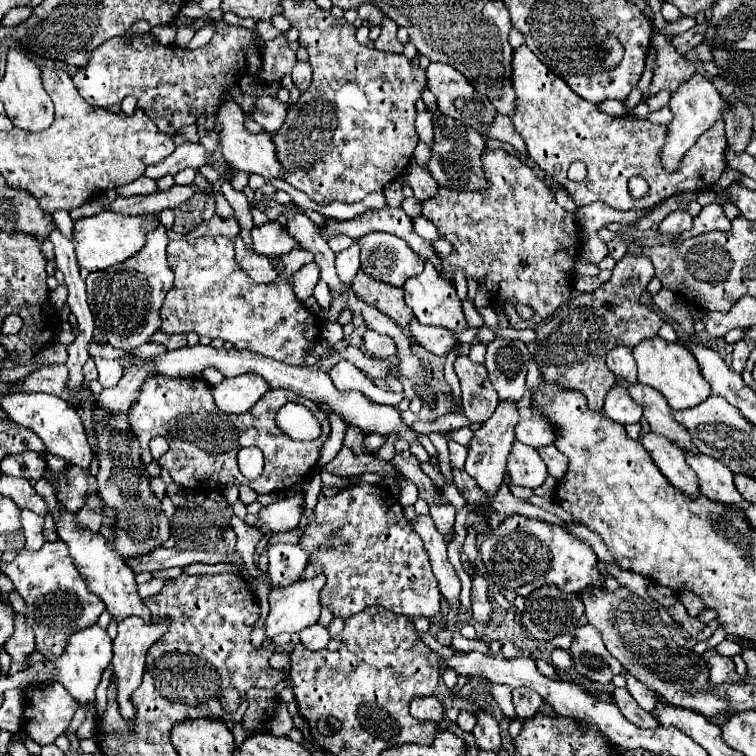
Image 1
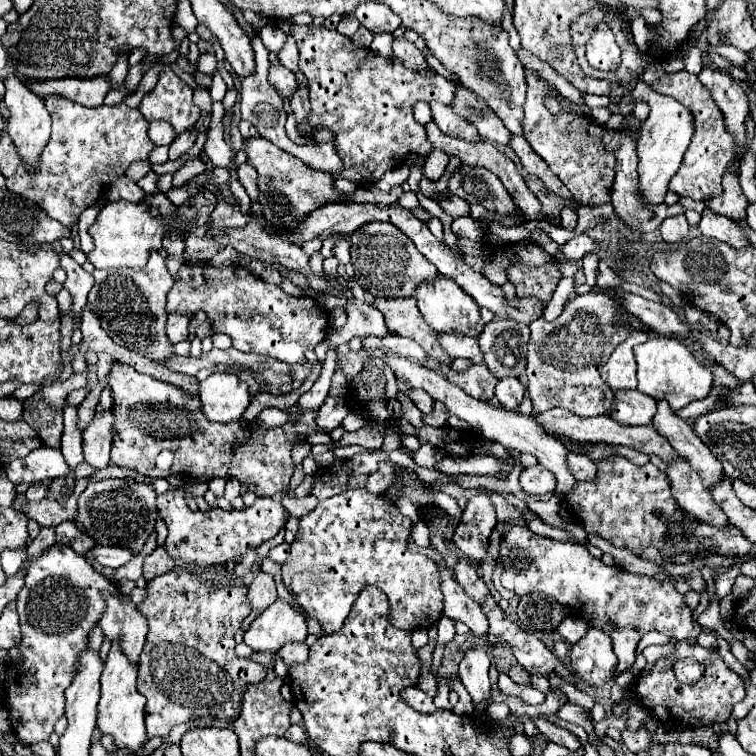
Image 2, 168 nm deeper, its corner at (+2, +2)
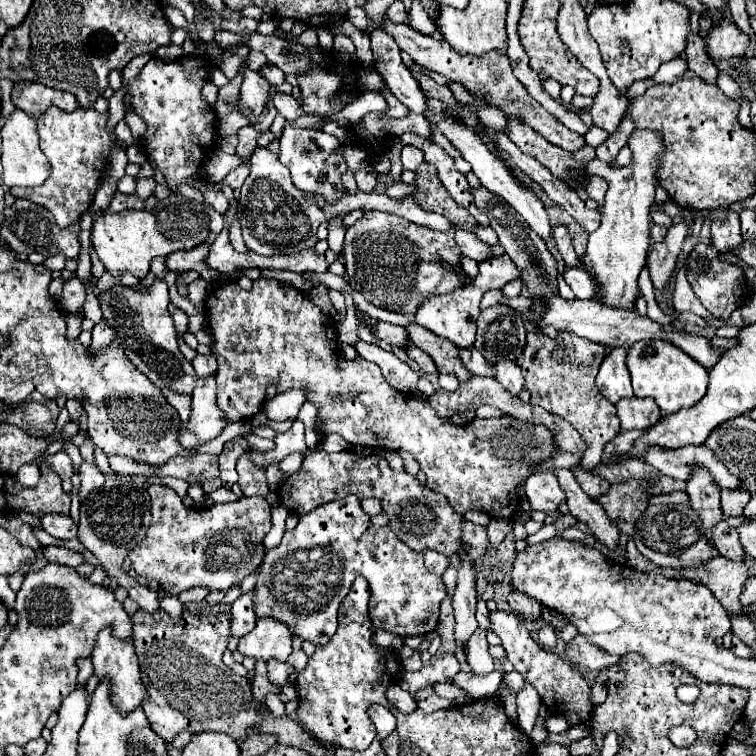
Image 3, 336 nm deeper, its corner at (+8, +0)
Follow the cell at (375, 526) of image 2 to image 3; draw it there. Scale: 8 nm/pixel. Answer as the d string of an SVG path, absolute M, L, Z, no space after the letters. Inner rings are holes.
M354 495L302 515L298 525L284 533L282 543L264 555L256 583L256 615L286 621L292 633L324 645L336 633L340 601L358 575L370 583L370 619L376 629L386 629L402 639L436 629L440 601L446 597L442 577L432 573L424 565L422 553L404 545L390 525L374 527Z

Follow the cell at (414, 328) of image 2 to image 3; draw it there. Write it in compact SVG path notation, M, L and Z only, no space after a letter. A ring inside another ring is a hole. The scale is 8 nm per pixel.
M410 323L404 329L406 329L408 339L432 357L432 361L438 367L438 373L454 373L462 383L470 377L470 373L464 369L464 365L458 357L458 349L456 349L456 345L452 345L452 341L446 341L444 337L436 337L434 333L420 327L418 323Z

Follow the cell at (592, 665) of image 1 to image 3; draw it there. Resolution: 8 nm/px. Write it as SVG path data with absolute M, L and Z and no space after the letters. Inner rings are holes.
M576 635L566 645L566 655L574 667L582 665L582 669L590 669L590 671L600 671L600 669L606 669L610 665L616 665L616 661L620 661L620 657L604 653L596 645L590 645L584 635Z

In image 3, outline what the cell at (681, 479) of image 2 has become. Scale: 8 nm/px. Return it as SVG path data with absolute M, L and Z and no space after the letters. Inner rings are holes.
M720 521L712 527L712 543L724 557L734 557L734 559L744 557L736 529L730 527L726 521Z

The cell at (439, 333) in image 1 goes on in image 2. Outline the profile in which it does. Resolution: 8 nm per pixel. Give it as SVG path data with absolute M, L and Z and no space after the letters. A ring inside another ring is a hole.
M444 333L440 335L440 345L450 357L470 359L474 365L482 363L482 351L478 347L478 339L466 337L462 333Z

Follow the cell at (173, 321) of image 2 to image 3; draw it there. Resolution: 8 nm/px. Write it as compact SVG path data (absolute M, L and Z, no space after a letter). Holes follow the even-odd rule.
M168 305L168 309L170 309L170 315L172 315L172 319L174 319L174 327L176 327L176 331L178 333L184 333L186 329L188 329L188 317L186 317L186 313L182 311L182 309L178 309L176 305Z

